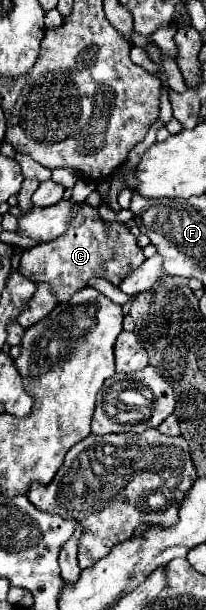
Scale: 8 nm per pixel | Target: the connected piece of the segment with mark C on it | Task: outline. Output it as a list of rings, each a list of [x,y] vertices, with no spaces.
[[[82,203],[76,217],[72,219],[68,231],[44,245],[26,249],[18,271],[32,279],[34,283],[50,283],[56,299],[60,303],[68,301],[76,291],[88,285],[92,277],[104,277],[110,283],[118,285],[130,271],[144,263],[144,253],[136,243],[136,237],[122,223],[104,223],[98,215],[98,209]]]

